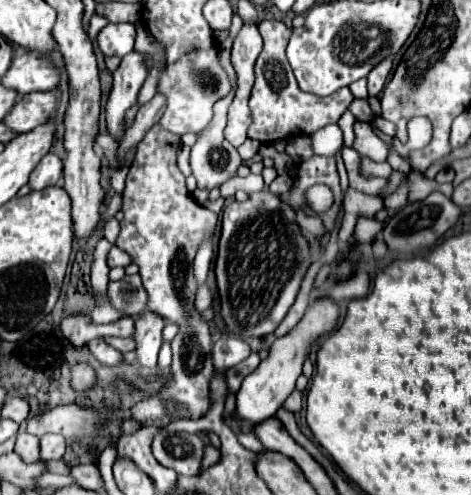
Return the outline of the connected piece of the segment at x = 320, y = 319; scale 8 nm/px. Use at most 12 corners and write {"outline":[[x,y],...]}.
{"outline":[[312,300],[300,324],[242,382],[236,418],[260,424],[296,386],[338,306]]}

